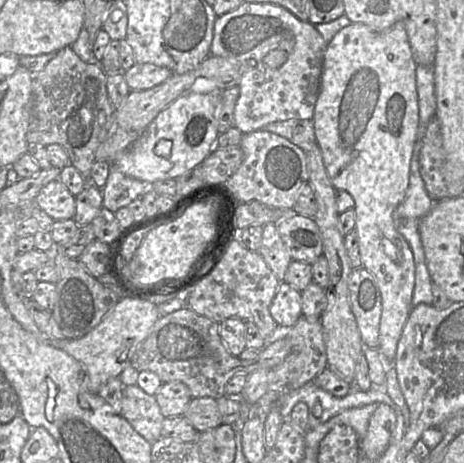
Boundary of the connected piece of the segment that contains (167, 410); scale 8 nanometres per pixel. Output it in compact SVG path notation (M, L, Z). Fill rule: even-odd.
M180 381L162 383L154 396L165 418L184 415L193 398L189 388Z

